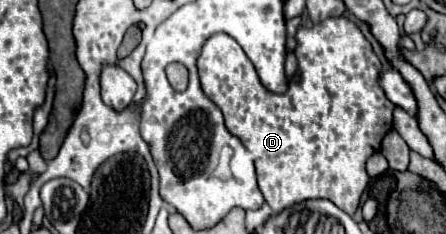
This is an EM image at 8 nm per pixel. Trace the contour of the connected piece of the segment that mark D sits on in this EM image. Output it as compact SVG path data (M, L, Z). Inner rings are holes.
M330 17L310 29L300 27L296 39L298 47L294 53L298 59L298 81L290 83L288 91L282 95L264 89L252 61L246 57L242 47L224 33L212 35L202 47L198 57L200 83L204 93L222 109L228 131L240 137L244 147L256 157L258 185L274 213L300 201L328 199L348 215L354 215L370 181L366 159L380 151L384 135L392 129L392 111L396 105L392 105L380 87L380 59L360 27L350 19Z

